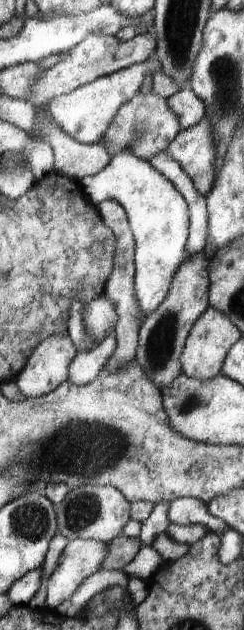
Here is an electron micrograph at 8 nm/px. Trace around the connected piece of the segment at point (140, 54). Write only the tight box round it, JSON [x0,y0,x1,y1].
[29,30,157,105]

